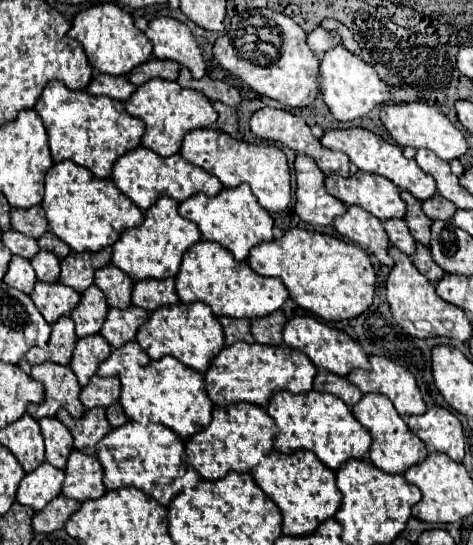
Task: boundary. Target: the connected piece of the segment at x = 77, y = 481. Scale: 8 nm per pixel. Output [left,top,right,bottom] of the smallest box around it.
[62,451,104,501]

